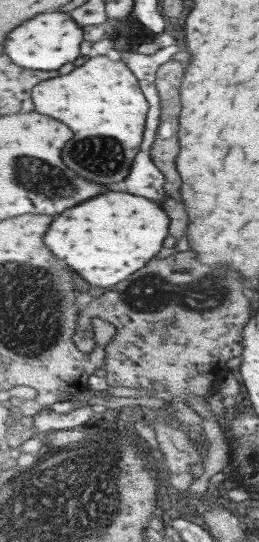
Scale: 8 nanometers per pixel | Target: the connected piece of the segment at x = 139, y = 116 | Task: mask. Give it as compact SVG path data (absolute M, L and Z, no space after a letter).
M95 55L71 74L35 85L32 92L35 110L65 122L75 132L75 138L67 144L67 152L63 152L63 162L79 172L79 176L87 176L87 180L95 180L97 184L115 184L129 176L151 110L139 82L125 61Z

